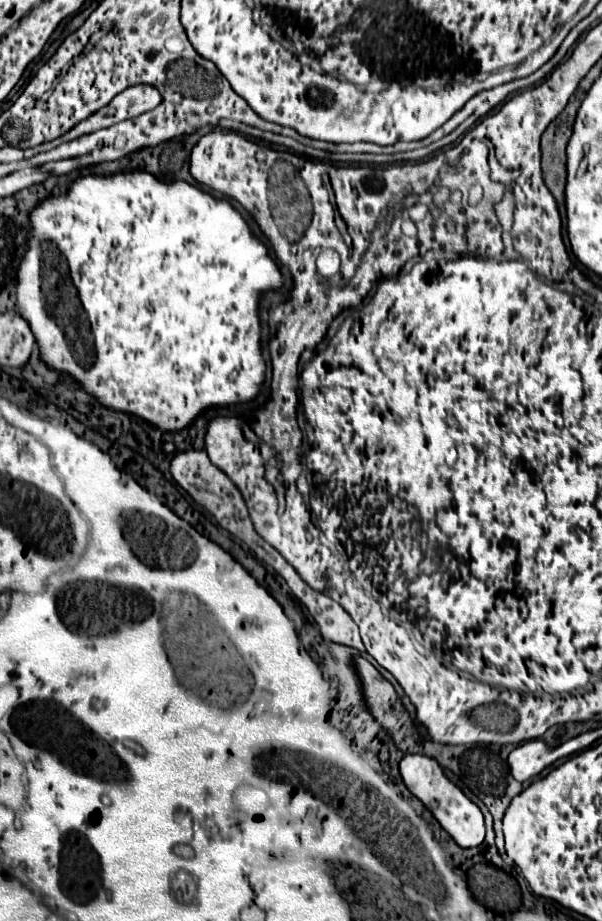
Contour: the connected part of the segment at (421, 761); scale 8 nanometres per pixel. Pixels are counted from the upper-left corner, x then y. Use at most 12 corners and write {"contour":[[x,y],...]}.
{"contour":[[405,754],[401,778],[461,846],[485,822],[435,758]]}

